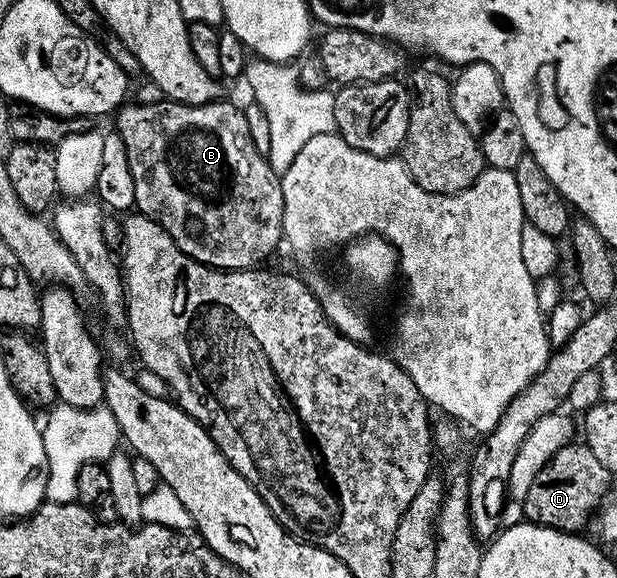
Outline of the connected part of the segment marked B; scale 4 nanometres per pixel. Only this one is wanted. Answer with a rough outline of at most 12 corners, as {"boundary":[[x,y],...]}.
{"boundary":[[130,103],[134,207],[188,257],[257,268],[284,193],[241,106]]}

